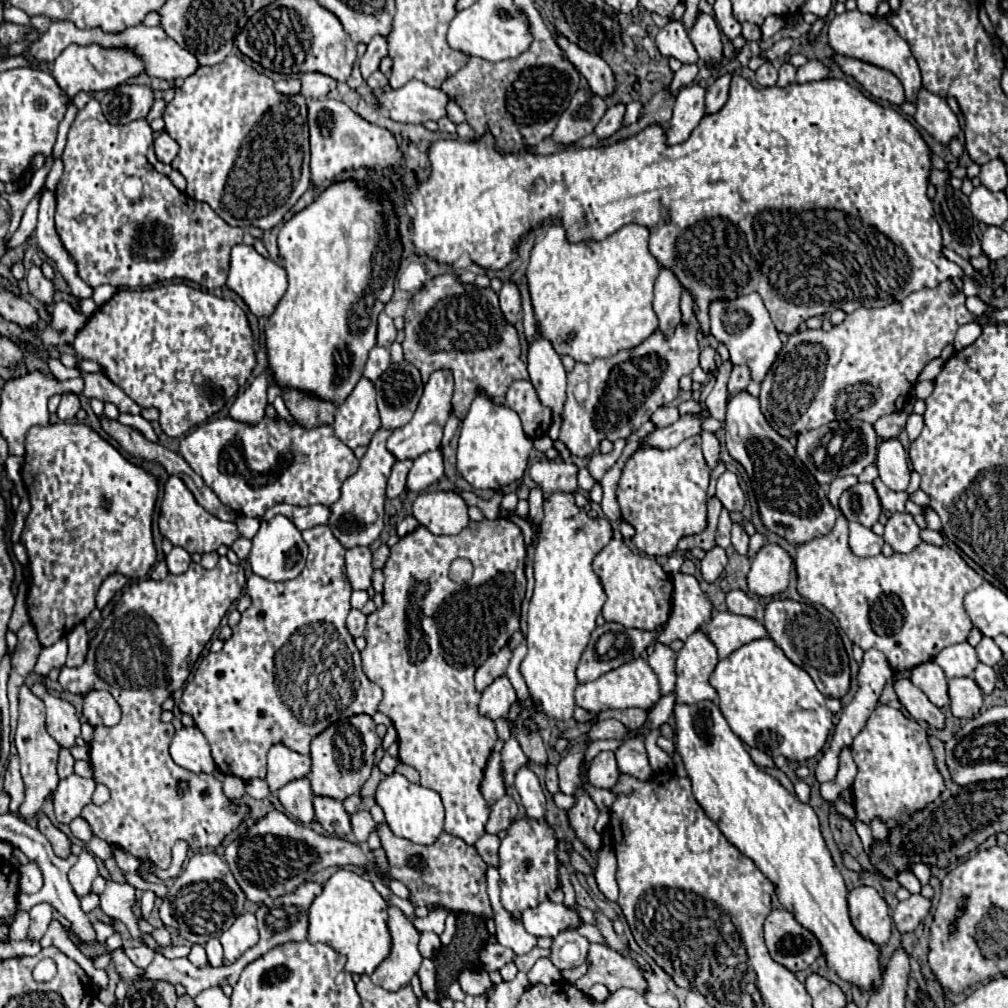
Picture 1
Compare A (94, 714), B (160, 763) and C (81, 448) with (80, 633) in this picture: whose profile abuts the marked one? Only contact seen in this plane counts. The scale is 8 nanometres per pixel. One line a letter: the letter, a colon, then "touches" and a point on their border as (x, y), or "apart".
A: apart
B: touches (84, 658)
C: touches (73, 627)

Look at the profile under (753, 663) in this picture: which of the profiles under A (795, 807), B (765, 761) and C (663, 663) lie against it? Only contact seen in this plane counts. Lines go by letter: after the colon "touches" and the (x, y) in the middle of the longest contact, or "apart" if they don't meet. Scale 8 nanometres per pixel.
A: touches (729, 725)
B: touches (761, 751)
C: apart

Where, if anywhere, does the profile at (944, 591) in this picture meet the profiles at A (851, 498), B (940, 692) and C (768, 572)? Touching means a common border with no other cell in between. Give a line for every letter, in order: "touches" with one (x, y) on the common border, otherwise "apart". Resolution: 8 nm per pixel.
A: touches (844, 516)
B: touches (921, 663)
C: touches (793, 567)

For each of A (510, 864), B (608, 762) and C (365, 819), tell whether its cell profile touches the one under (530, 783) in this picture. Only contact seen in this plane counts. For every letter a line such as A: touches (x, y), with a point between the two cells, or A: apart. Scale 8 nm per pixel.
A: touches (533, 817)
B: apart
C: apart

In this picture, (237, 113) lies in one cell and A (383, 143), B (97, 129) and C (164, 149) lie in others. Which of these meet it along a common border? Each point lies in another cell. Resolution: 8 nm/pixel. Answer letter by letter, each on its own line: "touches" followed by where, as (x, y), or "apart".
A: touches (310, 168)
B: touches (214, 211)
C: touches (176, 143)

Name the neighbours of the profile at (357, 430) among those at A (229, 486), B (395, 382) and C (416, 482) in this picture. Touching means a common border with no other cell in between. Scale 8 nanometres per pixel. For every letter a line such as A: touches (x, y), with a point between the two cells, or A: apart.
A: touches (341, 439)
B: touches (377, 404)
C: apart

